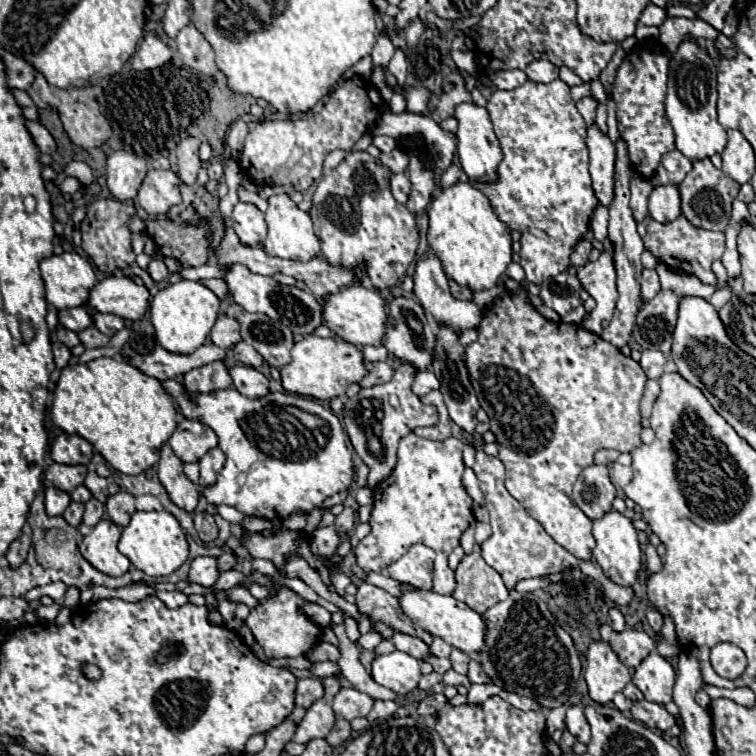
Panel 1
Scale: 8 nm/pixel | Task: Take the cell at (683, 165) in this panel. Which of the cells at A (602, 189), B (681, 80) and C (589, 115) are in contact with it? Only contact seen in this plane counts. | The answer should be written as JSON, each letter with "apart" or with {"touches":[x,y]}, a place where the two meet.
{"A":"apart","B":{"touches":[683,154]},"C":"apart"}

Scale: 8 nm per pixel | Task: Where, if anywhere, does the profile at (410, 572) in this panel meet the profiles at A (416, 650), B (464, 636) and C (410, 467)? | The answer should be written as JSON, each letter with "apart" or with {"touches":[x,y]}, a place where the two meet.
{"A":"apart","B":{"touches":[423,589]},"C":{"touches":[407,550]}}

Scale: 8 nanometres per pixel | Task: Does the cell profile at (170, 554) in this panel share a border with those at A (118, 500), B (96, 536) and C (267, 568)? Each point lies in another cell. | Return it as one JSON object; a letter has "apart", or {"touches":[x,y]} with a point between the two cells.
{"A":{"touches":[129,520]},"B":{"touches":[122,552]},"C":"apart"}

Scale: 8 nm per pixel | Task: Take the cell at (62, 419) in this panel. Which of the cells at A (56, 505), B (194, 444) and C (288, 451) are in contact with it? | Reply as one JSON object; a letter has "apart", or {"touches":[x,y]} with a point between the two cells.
{"A":"apart","B":{"touches":[174,430]},"C":{"touches":[171,399]}}

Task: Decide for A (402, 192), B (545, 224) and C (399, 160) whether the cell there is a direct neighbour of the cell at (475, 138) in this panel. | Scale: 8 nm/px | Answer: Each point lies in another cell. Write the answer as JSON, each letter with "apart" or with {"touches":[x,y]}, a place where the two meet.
{"A":"apart","B":{"touches":[501,152]},"C":"apart"}

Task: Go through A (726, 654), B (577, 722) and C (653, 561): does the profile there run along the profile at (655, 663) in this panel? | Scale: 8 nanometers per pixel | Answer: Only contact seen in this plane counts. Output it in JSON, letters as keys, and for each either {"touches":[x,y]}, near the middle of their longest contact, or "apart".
{"A":"apart","B":"apart","C":"apart"}

